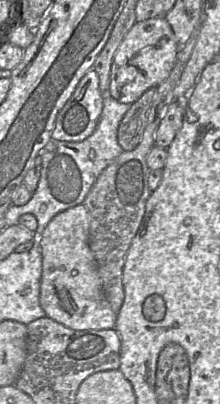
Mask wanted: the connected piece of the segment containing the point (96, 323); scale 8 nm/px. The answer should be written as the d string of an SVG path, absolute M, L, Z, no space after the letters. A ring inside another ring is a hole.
M83 203L58 213L44 229L40 305L47 317L71 329L111 329L116 327L117 313L103 292L97 263L89 246L89 229L90 216Z

